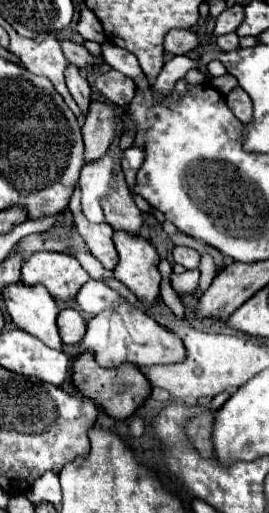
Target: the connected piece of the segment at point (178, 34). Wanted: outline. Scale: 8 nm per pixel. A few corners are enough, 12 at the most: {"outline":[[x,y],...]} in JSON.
{"outline":[[189,29],[167,33],[163,47],[169,55],[187,55],[197,47]]}

